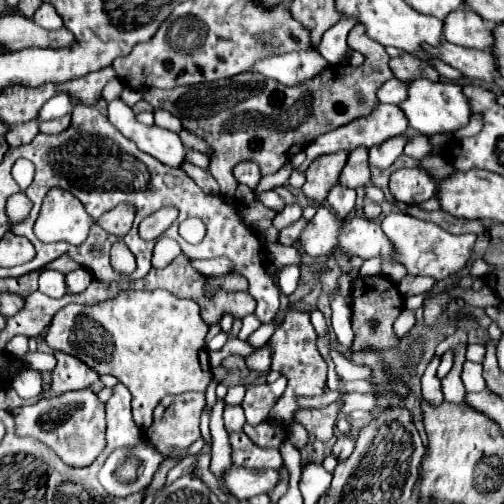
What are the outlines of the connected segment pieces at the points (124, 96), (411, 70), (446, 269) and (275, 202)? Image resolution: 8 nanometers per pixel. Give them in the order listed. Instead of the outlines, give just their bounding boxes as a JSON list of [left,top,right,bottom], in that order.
[[120,86,143,107],[390,54,440,82],[380,212,476,282],[258,190,282,210]]

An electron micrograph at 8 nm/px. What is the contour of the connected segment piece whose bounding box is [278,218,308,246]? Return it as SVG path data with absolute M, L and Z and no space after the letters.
M300 218L300 220L298 220L298 222L294 222L292 226L288 226L288 228L280 230L280 238L278 238L278 242L280 242L280 244L286 244L286 246L298 244L300 234L302 234L302 230L304 230L304 226L306 226L306 224L308 224L308 220Z

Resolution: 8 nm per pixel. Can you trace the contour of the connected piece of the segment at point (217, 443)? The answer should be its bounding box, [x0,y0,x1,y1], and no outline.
[210,400,232,496]

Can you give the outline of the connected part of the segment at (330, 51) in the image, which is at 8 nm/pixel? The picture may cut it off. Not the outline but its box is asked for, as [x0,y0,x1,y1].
[318,18,356,64]

